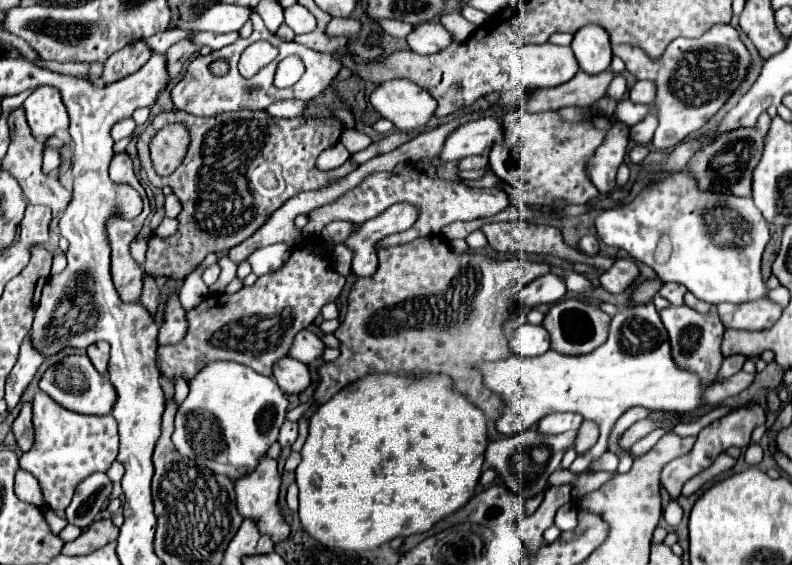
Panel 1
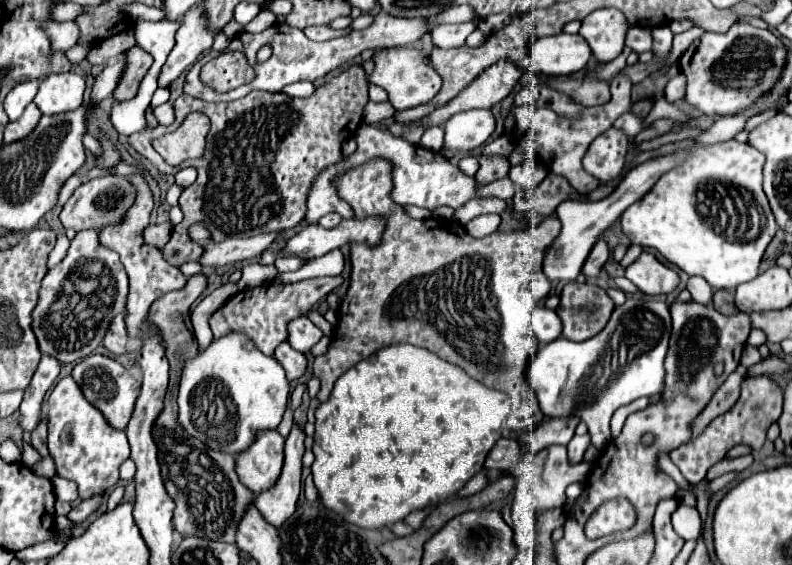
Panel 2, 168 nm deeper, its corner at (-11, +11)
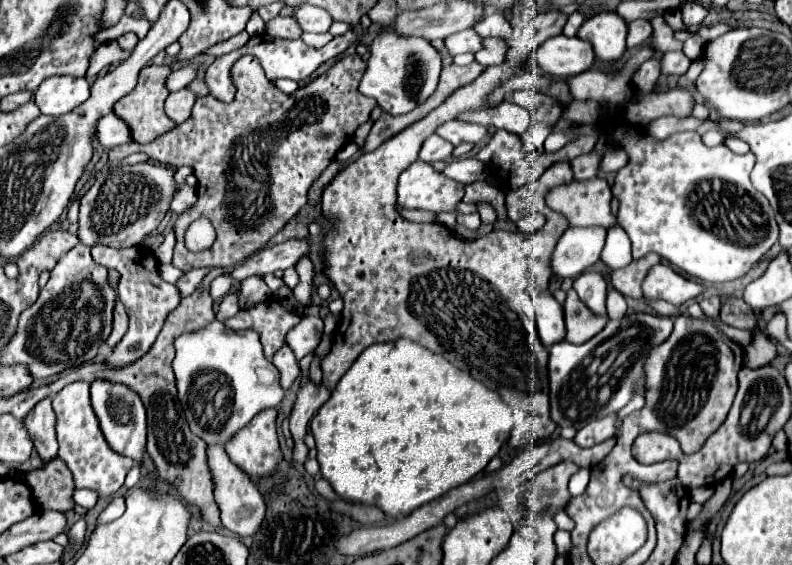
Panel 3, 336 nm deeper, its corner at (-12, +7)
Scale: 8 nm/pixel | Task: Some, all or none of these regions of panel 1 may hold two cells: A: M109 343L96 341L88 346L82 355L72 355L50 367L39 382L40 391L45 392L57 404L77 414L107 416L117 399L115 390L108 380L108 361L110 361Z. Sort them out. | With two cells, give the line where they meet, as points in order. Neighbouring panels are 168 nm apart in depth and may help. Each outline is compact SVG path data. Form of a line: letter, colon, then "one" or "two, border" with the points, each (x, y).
A: two, border (85, 351), (91, 363), (106, 375)

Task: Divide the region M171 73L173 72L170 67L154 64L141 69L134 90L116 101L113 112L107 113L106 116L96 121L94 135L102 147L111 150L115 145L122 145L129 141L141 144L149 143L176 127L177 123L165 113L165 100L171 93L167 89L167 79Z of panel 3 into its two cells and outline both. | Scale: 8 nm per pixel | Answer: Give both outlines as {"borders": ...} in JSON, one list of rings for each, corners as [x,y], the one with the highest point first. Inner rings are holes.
{"borders":[[[[147,65],[143,67],[139,73],[136,87],[128,95],[121,97],[114,104],[113,112],[122,120],[125,121],[130,129],[132,141],[136,143],[149,143],[150,141],[168,133],[176,127],[175,121],[172,121],[165,113],[165,100],[168,94],[171,93],[167,89],[167,79],[171,76],[172,69],[159,65]]],[[[114,112],[107,113],[106,116],[100,117],[99,121],[96,121],[94,135],[106,150],[132,141],[128,125]]]]}

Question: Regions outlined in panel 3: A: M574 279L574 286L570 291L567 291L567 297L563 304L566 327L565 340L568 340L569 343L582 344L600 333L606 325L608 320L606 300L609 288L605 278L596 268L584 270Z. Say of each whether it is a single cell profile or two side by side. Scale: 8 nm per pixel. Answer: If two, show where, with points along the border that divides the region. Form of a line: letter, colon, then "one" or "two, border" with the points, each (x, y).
A: two, border (573, 287), (577, 296), (594, 313), (606, 318)

